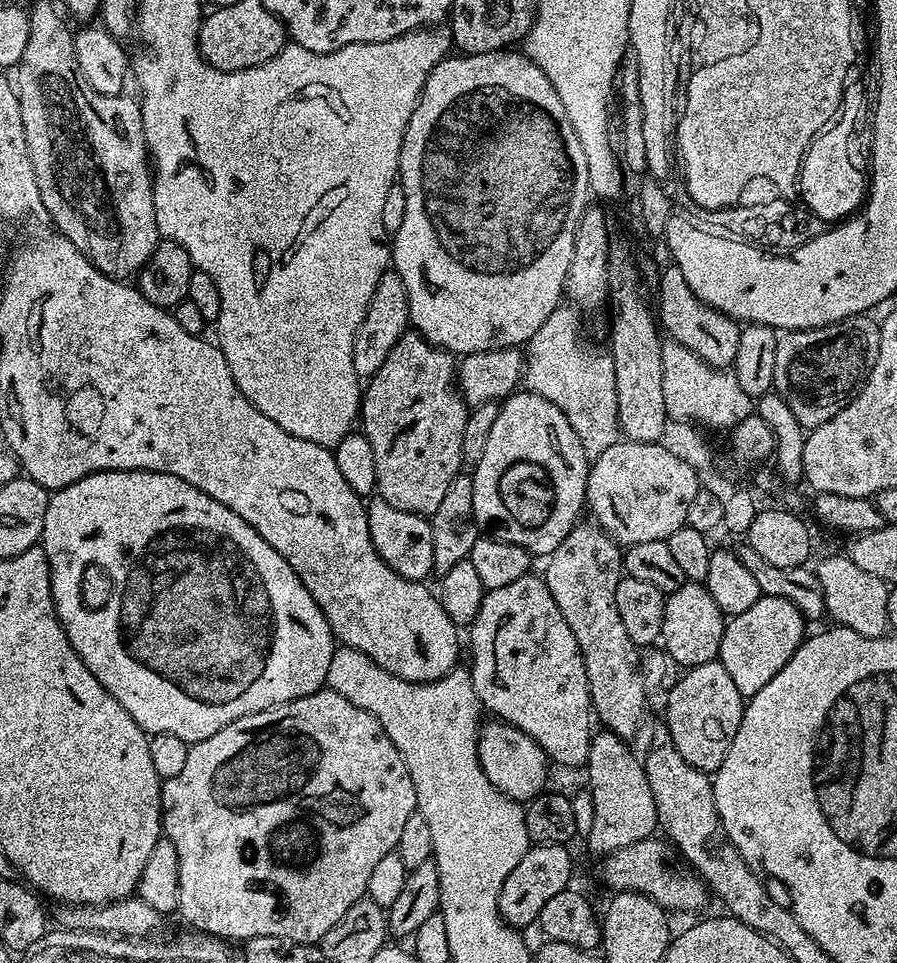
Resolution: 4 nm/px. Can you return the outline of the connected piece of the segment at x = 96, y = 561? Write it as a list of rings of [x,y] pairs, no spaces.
[[[95,472],[70,486],[55,489],[49,495],[48,505],[46,506],[42,550],[46,554],[50,566],[52,597],[56,607],[56,616],[60,619],[60,625],[64,627],[64,633],[70,638],[70,642],[82,658],[82,662],[86,662],[90,674],[94,674],[94,678],[98,678],[98,682],[102,682],[102,686],[106,686],[106,690],[110,694],[114,694],[114,698],[118,698],[118,702],[122,702],[122,706],[126,706],[126,714],[130,714],[130,718],[134,718],[134,722],[138,722],[138,726],[149,734],[154,732],[178,734],[178,738],[189,742],[205,740],[210,738],[210,734],[218,734],[218,730],[222,730],[222,726],[230,726],[230,722],[234,722],[238,718],[249,716],[252,712],[261,712],[267,708],[277,708],[279,704],[309,696],[325,687],[328,671],[330,670],[330,658],[334,651],[334,637],[326,618],[322,614],[322,610],[314,602],[314,598],[308,593],[306,586],[298,578],[298,574],[294,574],[294,570],[286,562],[286,558],[282,558],[282,554],[278,554],[278,550],[274,550],[274,546],[270,546],[270,542],[266,542],[249,524],[242,522],[242,518],[238,518],[238,514],[234,514],[234,510],[226,510],[226,506],[222,506],[222,502],[214,502],[214,498],[210,498],[210,494],[202,494],[202,490],[190,486],[190,482],[186,482],[182,478],[174,478],[174,474],[162,474],[161,472]]]

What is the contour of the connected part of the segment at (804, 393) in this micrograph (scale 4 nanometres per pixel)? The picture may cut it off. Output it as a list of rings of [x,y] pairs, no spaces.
[[[861,314],[810,330],[779,333],[772,387],[805,430],[830,422],[838,410],[855,398],[857,389],[870,374],[880,341],[879,323],[872,318]]]

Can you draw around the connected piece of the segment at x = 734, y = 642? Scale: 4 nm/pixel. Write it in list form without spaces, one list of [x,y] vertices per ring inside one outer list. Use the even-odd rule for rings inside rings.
[[[761,595],[758,602],[742,614],[731,617],[726,623],[723,632],[722,646],[720,647],[719,661],[730,674],[734,684],[746,698],[751,698],[767,682],[770,682],[778,670],[790,660],[797,650],[797,646],[803,643],[806,636],[804,632],[806,619],[799,609],[788,599],[774,596]]]

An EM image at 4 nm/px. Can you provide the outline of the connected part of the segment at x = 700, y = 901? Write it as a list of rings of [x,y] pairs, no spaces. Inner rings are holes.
[[[649,838],[629,848],[607,853],[603,857],[604,865],[600,868],[600,876],[604,879],[605,886],[612,888],[613,893],[641,892],[672,914],[698,911],[710,900],[709,889],[695,871],[683,872],[680,868],[672,868],[668,861],[669,845],[663,839],[656,839]]]

